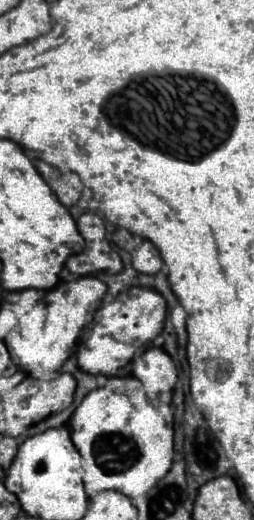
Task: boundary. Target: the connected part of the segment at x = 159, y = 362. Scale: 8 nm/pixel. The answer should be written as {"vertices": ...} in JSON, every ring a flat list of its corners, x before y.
{"vertices":[[148,348,134,358,132,374,144,384,148,392,168,392,174,388,178,372,164,348]]}

